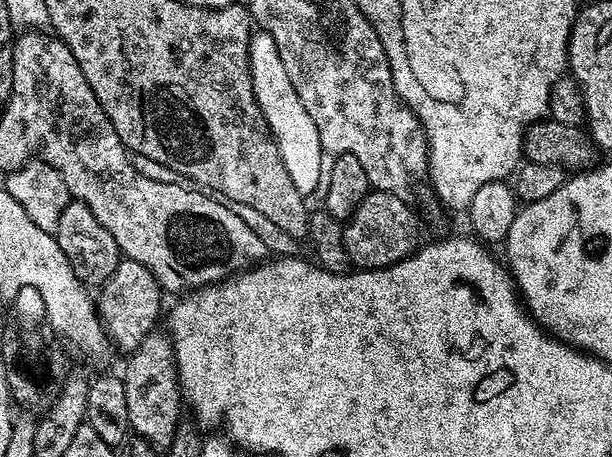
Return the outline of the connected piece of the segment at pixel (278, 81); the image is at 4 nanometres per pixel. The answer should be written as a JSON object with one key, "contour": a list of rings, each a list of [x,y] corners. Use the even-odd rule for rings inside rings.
{"contour":[[[262,29],[256,30],[251,37],[251,80],[259,107],[271,134],[275,136],[275,143],[279,146],[293,184],[304,197],[314,196],[321,181],[321,161],[325,158],[317,125],[313,125],[313,117],[305,113],[305,105],[301,105],[301,97],[297,97],[297,89],[293,89],[293,81],[289,81],[289,73],[285,73],[285,65],[281,65],[273,37]]]}

